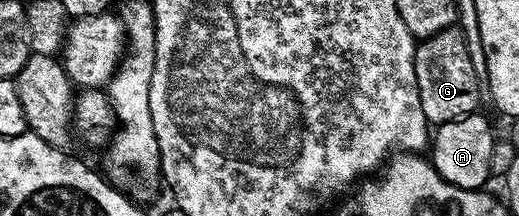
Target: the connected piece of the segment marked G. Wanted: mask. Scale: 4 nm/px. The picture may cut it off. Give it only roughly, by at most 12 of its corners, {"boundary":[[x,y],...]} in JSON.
{"boundary":[[459,25],[417,45],[414,76],[433,127],[481,109]]}

